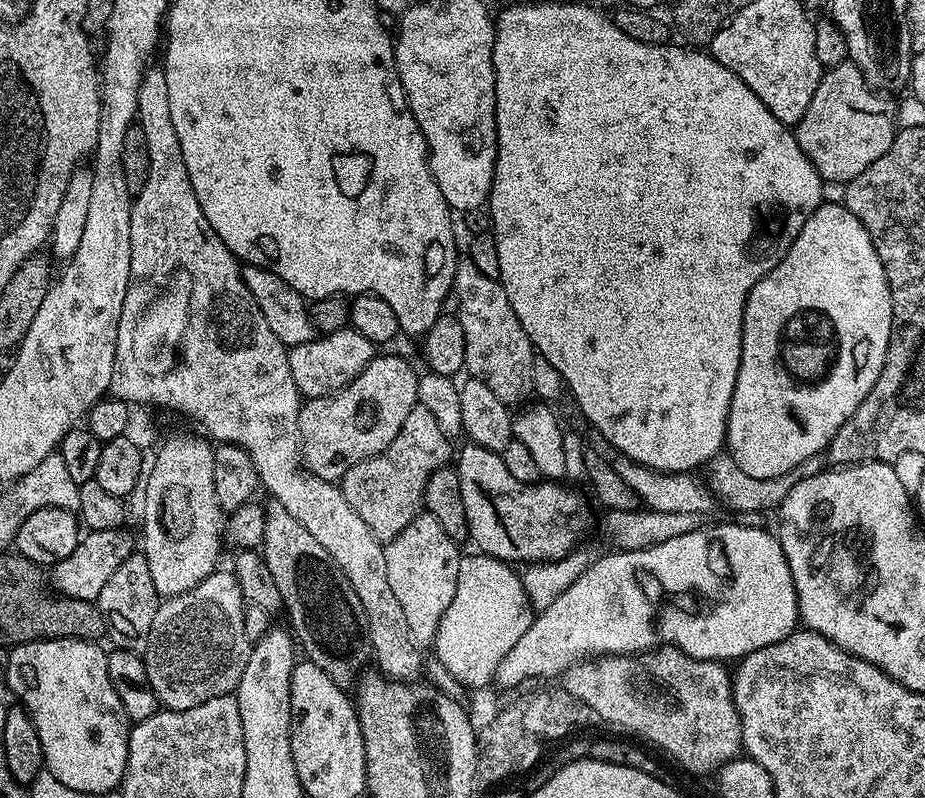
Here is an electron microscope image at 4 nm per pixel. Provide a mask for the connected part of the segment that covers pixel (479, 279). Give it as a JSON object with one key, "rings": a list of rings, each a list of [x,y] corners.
{"rings":[[[462,260],[456,266],[453,295],[459,301],[456,317],[465,335],[467,373],[489,386],[503,404],[525,403],[534,393],[536,351],[504,288],[499,281],[486,278],[471,261]]]}

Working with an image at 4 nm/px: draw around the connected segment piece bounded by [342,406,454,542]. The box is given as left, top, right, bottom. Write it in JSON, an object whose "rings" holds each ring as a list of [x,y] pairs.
{"rings":[[[417,406],[414,410],[410,410],[410,418],[402,422],[402,430],[398,430],[398,438],[390,442],[386,451],[381,452],[379,456],[371,456],[368,460],[358,462],[344,475],[342,487],[346,502],[354,506],[354,514],[358,514],[358,518],[362,518],[366,526],[370,526],[372,533],[381,542],[392,541],[421,514],[426,504],[426,493],[432,474],[439,468],[445,467],[453,459],[454,448],[452,452],[452,446],[454,446],[453,441],[442,432],[437,419],[430,414],[430,410]]]}

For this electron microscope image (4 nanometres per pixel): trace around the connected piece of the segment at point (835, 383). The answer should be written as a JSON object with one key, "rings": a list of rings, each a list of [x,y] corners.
{"rings":[[[821,203],[820,207],[814,210],[814,214],[810,214],[810,218],[804,223],[802,230],[798,230],[798,238],[794,238],[790,250],[786,250],[786,254],[782,258],[782,262],[778,262],[778,266],[774,266],[774,270],[770,270],[770,274],[766,274],[758,281],[754,290],[750,290],[750,294],[746,298],[744,325],[742,326],[742,358],[738,366],[738,382],[734,382],[734,398],[730,402],[728,439],[726,441],[727,455],[731,456],[734,462],[738,462],[738,470],[750,474],[750,478],[778,478],[782,474],[794,470],[794,466],[806,462],[806,458],[824,452],[828,443],[834,438],[834,434],[838,434],[840,427],[856,413],[862,398],[866,398],[866,394],[870,394],[870,386],[874,386],[874,382],[878,382],[878,374],[884,365],[891,333],[890,286],[882,262],[878,258],[878,250],[874,250],[874,242],[866,230],[866,226],[862,226],[862,222],[858,218],[854,218],[852,211],[844,207],[843,203]]]}

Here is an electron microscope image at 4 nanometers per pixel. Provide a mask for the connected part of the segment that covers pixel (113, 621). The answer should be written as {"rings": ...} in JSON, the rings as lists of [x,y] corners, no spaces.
{"rings":[[[133,554],[124,559],[122,566],[118,566],[114,574],[110,574],[106,586],[102,586],[102,594],[94,603],[104,615],[107,635],[112,635],[111,643],[115,647],[143,649],[148,642],[154,614],[162,603],[162,597],[154,590],[154,582],[150,579],[150,566],[146,566],[144,555]]]}

